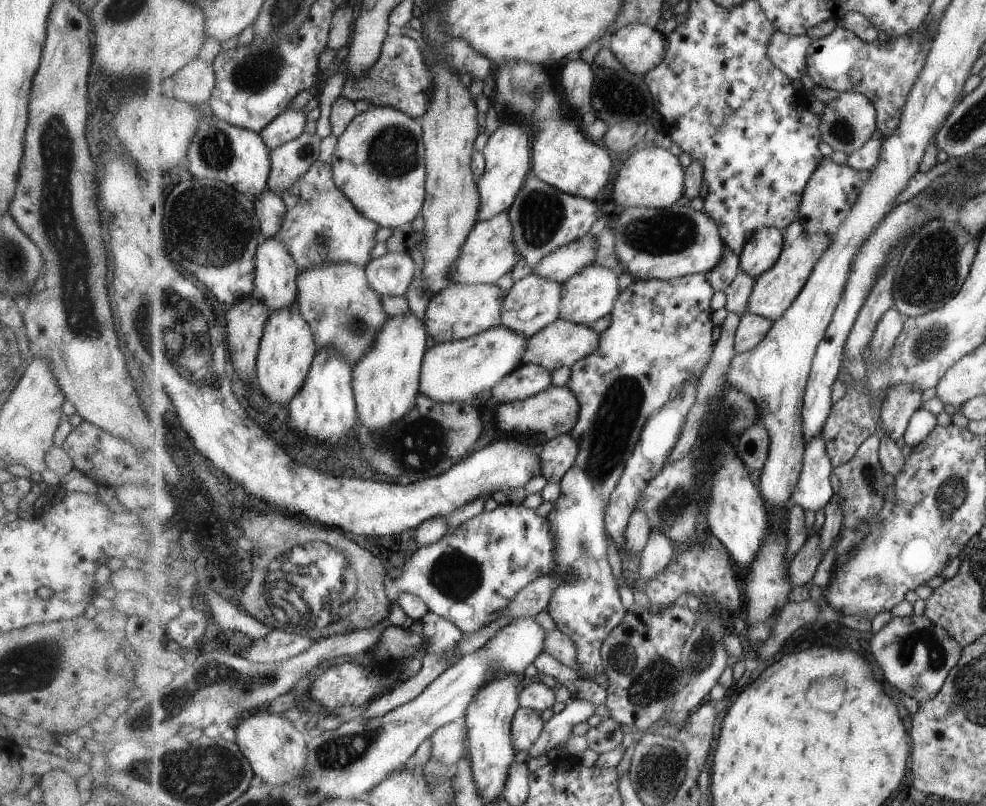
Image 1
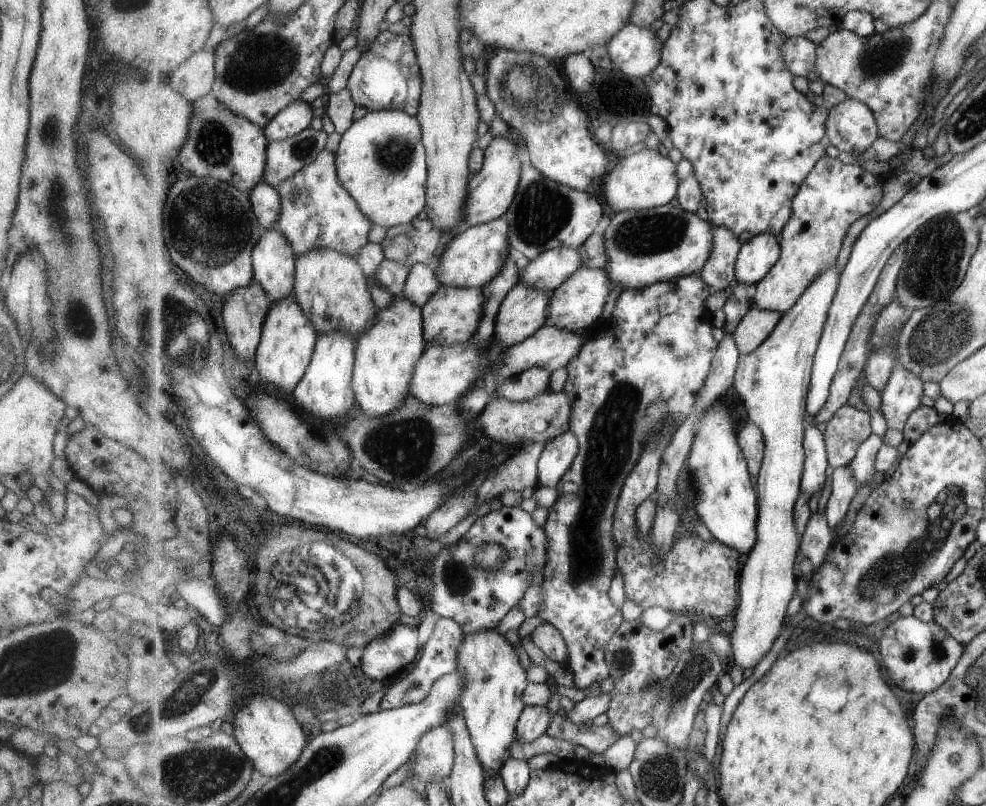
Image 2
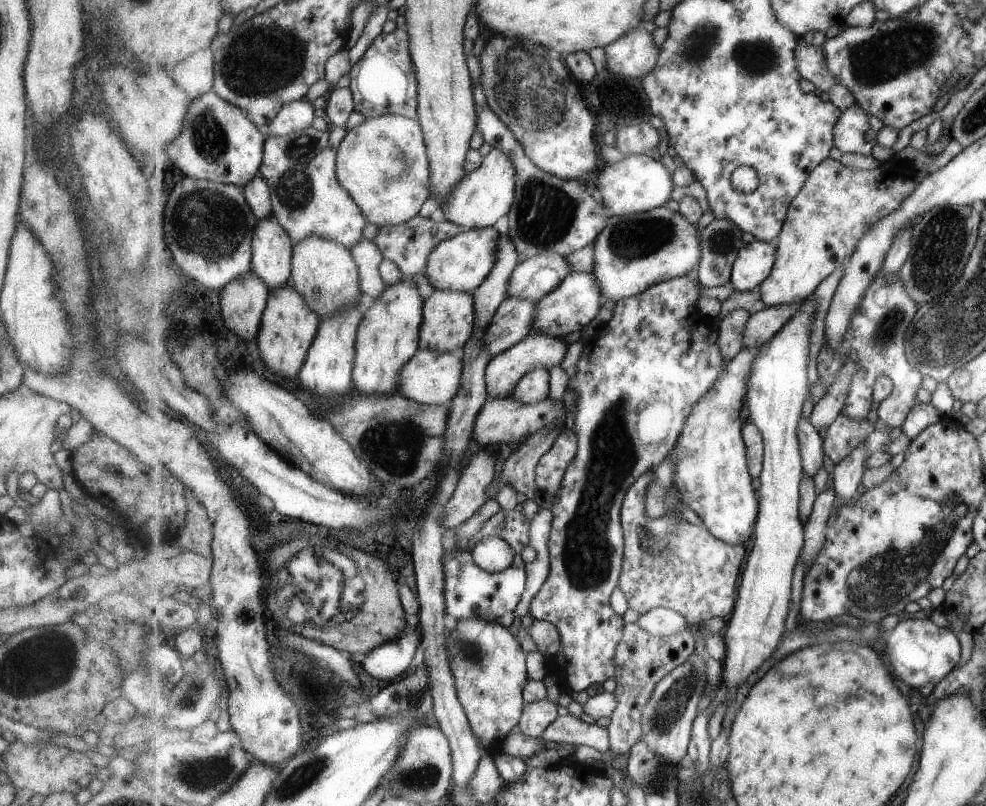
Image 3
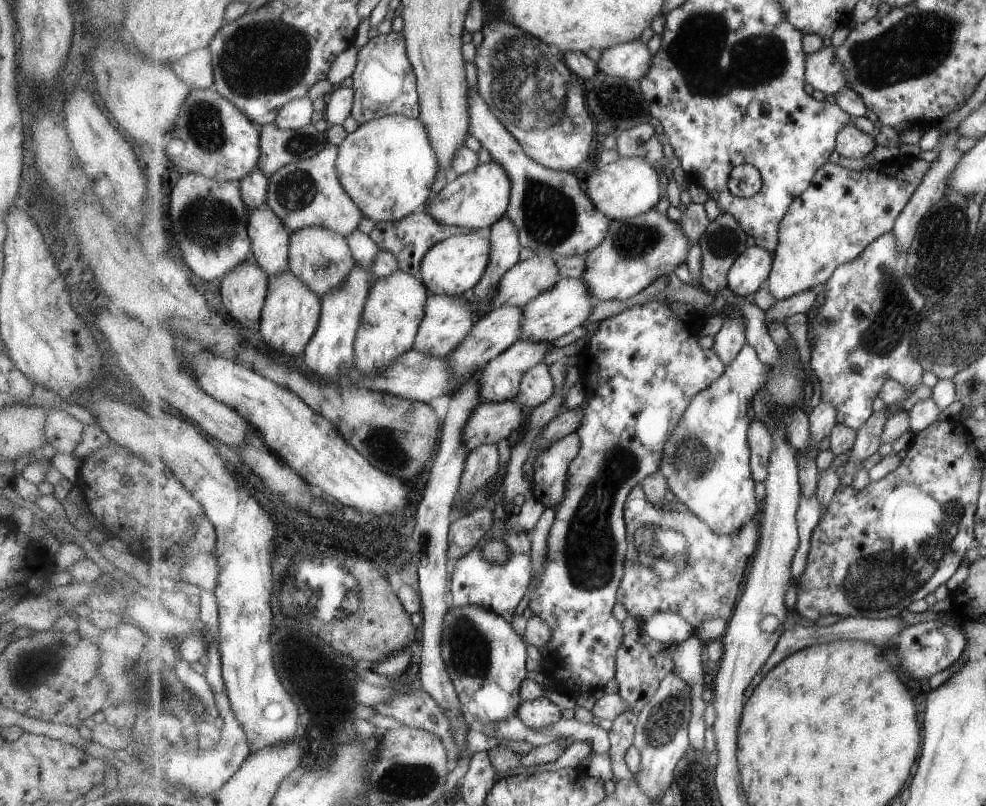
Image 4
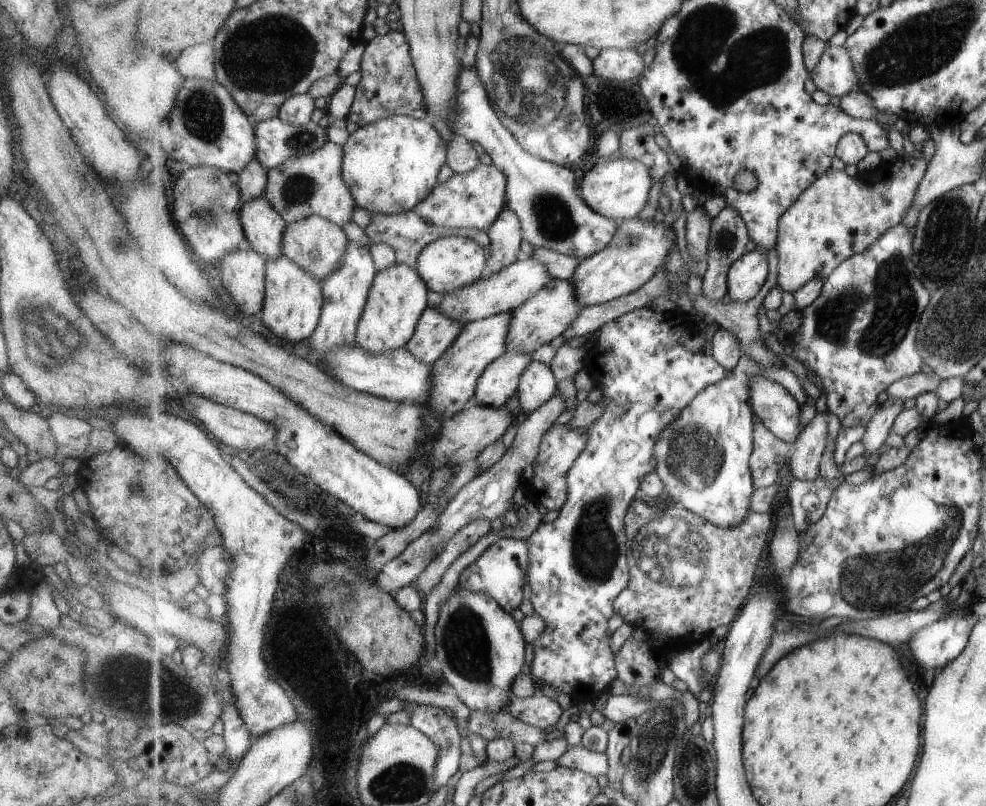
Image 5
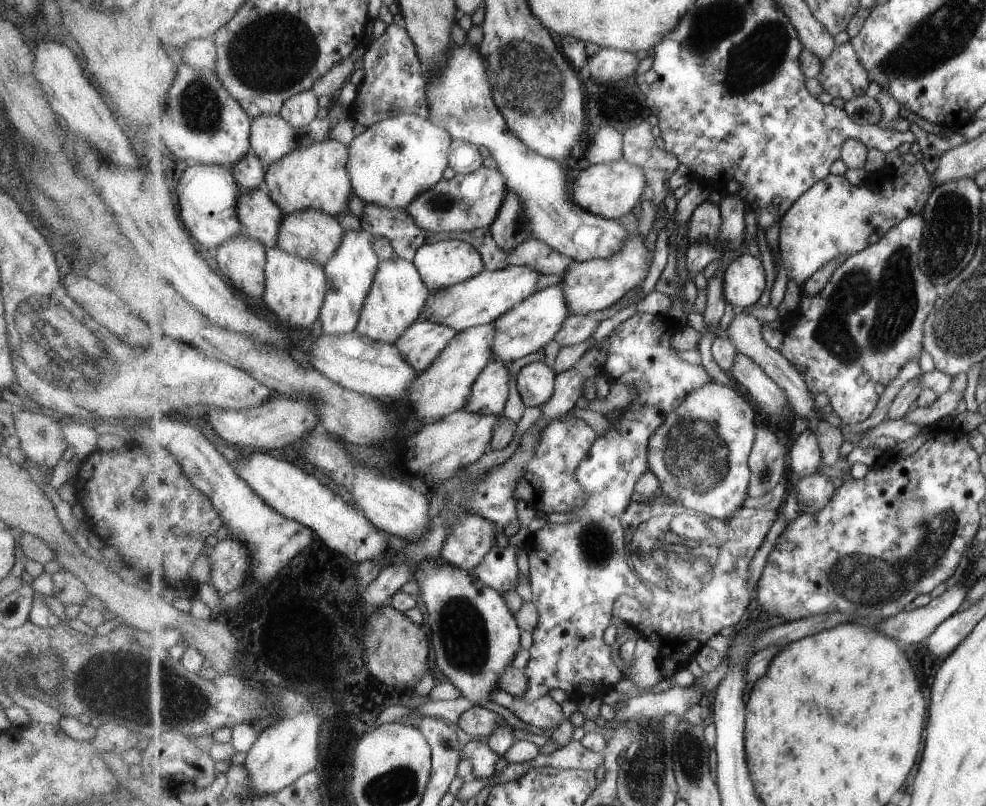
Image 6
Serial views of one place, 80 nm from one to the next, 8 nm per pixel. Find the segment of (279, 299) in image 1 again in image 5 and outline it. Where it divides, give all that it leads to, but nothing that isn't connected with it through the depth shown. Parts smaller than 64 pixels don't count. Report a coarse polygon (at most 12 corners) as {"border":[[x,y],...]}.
{"border":[[265,195],[244,203],[249,247],[284,255],[288,222]]}

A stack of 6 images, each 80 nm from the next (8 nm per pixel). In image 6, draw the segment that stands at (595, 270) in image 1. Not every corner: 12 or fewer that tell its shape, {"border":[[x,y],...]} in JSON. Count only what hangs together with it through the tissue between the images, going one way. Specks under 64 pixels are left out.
{"border":[[562,278],[495,320],[493,360],[542,350],[570,315]]}

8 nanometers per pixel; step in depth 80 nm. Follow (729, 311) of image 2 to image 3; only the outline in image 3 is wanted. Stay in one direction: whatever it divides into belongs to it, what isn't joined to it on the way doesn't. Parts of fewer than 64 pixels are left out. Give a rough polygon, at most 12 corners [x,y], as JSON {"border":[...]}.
{"border":[[732,310],[719,324],[717,343],[724,358],[743,348],[743,332],[750,314]]}

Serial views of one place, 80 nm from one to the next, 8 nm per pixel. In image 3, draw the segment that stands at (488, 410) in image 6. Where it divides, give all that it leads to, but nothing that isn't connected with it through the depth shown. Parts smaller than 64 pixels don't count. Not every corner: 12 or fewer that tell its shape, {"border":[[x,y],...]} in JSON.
{"border":[[535,331],[493,357],[490,399],[513,397],[527,372],[560,366],[570,345]]}

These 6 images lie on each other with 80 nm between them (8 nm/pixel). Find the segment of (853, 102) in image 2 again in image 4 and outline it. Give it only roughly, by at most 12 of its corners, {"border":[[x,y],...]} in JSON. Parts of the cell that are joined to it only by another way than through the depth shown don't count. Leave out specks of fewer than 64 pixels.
{"border":[[855,122],[839,130],[836,152],[865,159],[873,153],[875,136]]}

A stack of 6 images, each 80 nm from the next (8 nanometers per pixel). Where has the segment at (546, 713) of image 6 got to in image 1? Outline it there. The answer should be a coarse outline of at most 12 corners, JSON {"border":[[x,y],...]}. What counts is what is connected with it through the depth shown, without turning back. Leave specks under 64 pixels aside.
{"border":[[515,712],[511,728],[515,752],[530,751],[543,732],[541,712]]}

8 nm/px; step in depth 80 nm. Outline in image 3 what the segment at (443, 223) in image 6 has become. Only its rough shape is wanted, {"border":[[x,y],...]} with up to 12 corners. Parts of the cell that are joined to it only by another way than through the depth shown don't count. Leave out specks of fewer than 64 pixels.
{"border":[[495,146],[437,216],[469,229],[509,215],[517,168]]}

